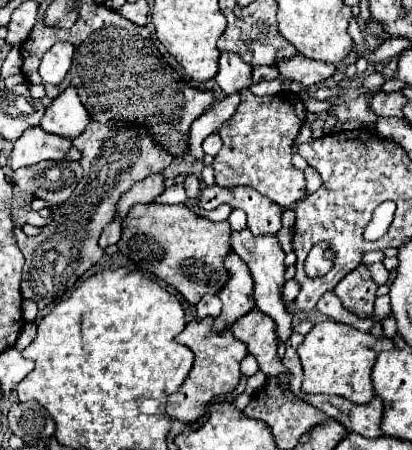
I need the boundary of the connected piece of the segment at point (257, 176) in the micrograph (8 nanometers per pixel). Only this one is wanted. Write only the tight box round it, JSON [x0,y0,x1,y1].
[213,90,307,208]

